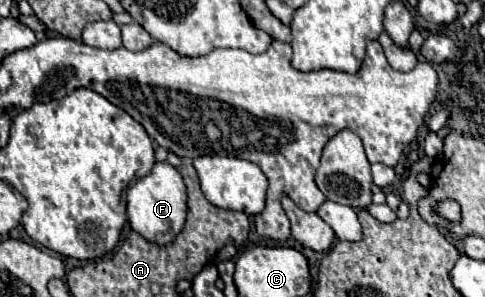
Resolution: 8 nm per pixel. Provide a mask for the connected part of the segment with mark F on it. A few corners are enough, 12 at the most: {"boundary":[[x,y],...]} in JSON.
{"boundary":[[155,163],[127,191],[127,219],[169,245],[187,217],[175,167]]}

